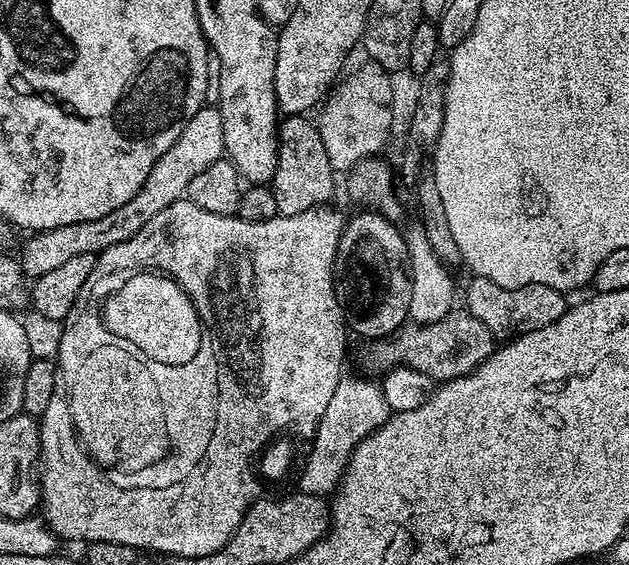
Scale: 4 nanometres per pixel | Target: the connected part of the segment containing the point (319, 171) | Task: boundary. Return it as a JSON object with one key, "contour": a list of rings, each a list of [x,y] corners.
{"contour":[[[289,115],[280,122],[277,131],[277,162],[271,188],[275,195],[275,207],[280,216],[299,215],[303,211],[320,209],[330,204],[333,197],[333,177],[335,170],[331,167],[331,159],[327,159],[327,147],[323,147],[323,139],[319,135],[316,124],[305,115]]]}

